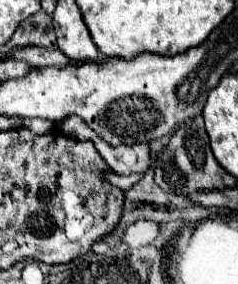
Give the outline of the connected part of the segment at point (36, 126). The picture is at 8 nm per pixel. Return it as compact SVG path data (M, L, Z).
M29 118L24 120L24 128L28 128L35 136L42 135L50 131L54 123L42 118Z

